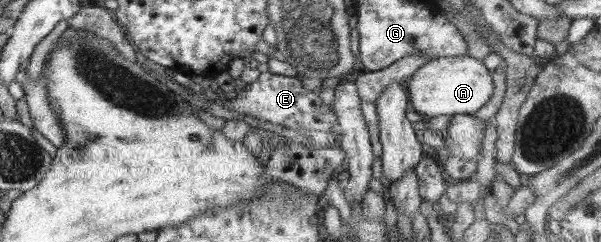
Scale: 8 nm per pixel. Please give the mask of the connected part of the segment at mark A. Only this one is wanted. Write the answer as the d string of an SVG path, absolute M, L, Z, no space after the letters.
M469 55L440 57L420 66L406 81L406 91L413 110L423 116L475 115L487 105L493 94L491 71L482 60Z

